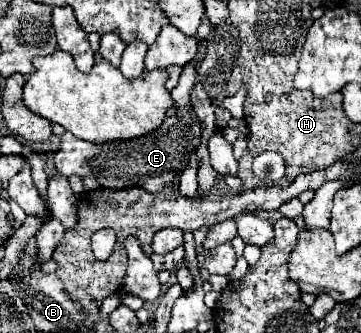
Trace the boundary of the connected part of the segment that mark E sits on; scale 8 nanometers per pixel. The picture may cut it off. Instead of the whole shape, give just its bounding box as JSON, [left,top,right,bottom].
[54,41,206,193]

